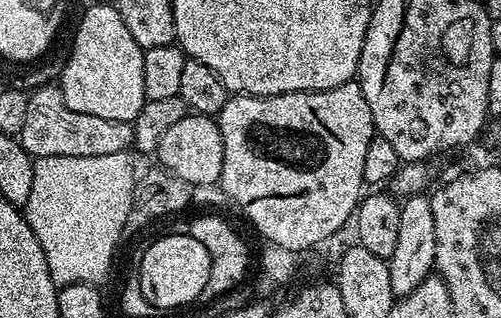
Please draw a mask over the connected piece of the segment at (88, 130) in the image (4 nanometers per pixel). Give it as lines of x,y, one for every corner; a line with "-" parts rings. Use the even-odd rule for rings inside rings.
61,86
38,87
29,92
28,113
20,136
22,148
34,159
44,157
105,157
108,153
130,151
134,147
134,128
124,121
107,121
104,117
92,117
92,113
76,113
68,109

